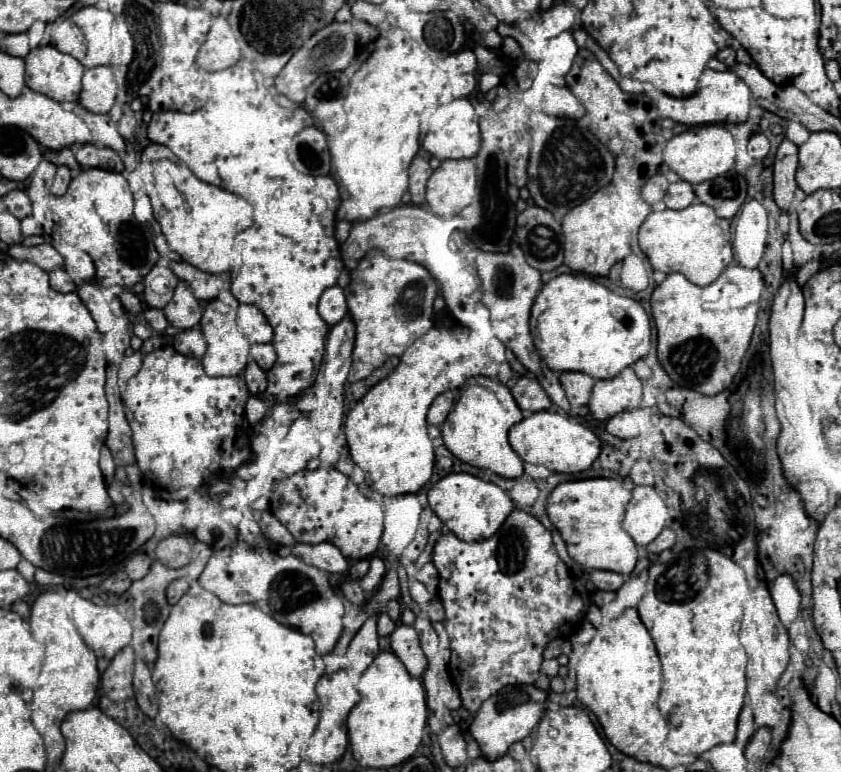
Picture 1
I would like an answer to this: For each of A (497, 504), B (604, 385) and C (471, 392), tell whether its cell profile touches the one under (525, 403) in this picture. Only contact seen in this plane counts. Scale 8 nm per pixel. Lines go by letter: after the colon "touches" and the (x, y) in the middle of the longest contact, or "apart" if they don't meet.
A: apart
B: apart
C: touches (516, 400)

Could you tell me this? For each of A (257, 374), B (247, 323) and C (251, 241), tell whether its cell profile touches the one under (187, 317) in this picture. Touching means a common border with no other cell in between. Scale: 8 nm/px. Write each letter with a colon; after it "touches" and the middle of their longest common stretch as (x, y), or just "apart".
A: apart
B: apart
C: apart

